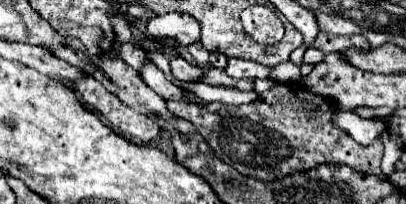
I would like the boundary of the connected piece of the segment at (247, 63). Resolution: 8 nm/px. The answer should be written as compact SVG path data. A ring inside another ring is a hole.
M229 58L229 64L227 64L225 72L233 78L269 78L271 68L263 66L259 62L251 62L251 60Z

